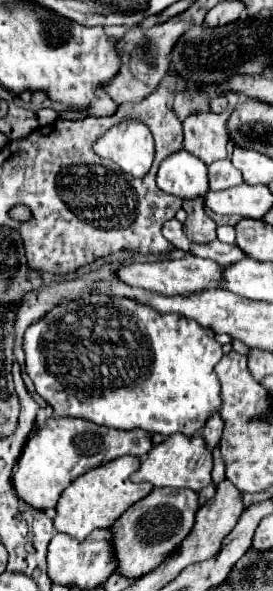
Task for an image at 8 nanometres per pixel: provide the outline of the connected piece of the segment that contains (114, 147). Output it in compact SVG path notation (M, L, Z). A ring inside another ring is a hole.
M128 121L112 127L94 143L94 151L120 165L126 173L142 177L150 171L155 156L153 136L146 125Z

